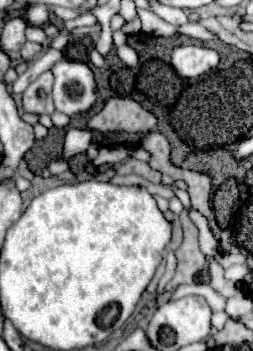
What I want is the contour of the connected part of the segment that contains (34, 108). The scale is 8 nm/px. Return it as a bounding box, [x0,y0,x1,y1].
[23,72,55,116]

